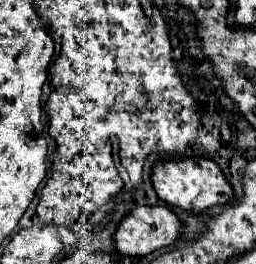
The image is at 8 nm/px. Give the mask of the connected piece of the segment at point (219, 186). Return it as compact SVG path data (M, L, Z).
M188 157L180 161L158 161L152 169L152 185L158 197L186 211L204 211L212 205L226 205L232 199L232 187L220 167L206 157Z

